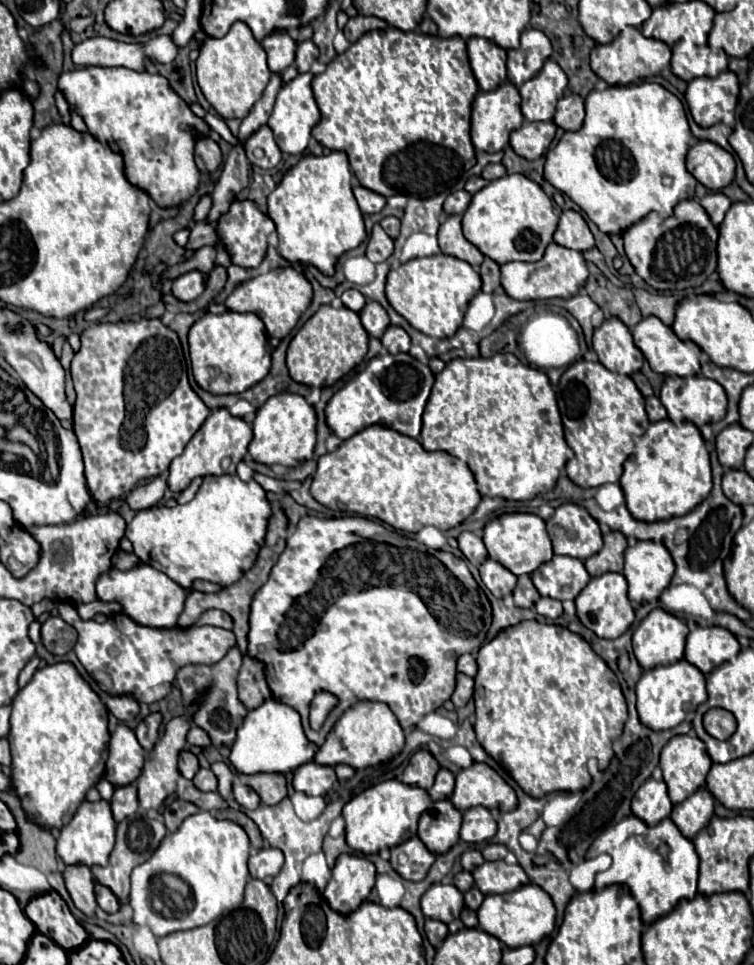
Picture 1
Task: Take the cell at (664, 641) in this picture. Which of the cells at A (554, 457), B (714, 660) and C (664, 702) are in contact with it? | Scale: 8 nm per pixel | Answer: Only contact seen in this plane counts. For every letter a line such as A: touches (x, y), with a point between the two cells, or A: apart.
A: apart
B: touches (684, 642)
C: touches (663, 665)

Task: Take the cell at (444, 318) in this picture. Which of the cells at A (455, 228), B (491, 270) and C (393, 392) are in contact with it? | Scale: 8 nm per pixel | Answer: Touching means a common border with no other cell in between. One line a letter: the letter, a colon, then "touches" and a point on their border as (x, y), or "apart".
A: touches (460, 259)
B: touches (480, 278)
C: apart

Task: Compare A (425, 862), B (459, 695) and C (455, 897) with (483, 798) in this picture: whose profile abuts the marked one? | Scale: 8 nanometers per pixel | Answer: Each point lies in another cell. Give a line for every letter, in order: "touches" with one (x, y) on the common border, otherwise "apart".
A: apart
B: apart
C: apart

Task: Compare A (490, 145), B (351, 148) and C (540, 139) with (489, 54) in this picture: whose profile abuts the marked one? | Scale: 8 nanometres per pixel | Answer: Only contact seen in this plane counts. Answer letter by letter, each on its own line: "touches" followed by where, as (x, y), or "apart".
A: touches (494, 87)
B: touches (471, 66)
C: apart

